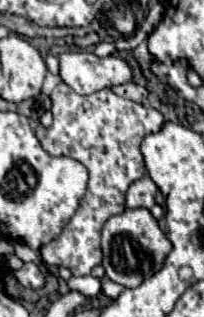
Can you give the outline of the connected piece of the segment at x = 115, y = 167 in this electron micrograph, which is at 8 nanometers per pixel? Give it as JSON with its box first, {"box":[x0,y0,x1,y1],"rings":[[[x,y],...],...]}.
{"box":[37,84,163,276],"rings":[[[57,84],[53,94],[53,126],[37,128],[37,138],[41,146],[53,156],[69,156],[79,160],[89,170],[89,186],[87,194],[81,200],[75,216],[69,220],[65,230],[45,244],[39,252],[45,264],[49,266],[65,266],[73,276],[85,276],[93,266],[101,264],[101,228],[113,216],[125,210],[125,192],[129,184],[143,178],[147,174],[143,156],[139,152],[141,140],[157,132],[163,126],[161,112],[145,108],[133,100],[121,98],[113,94],[111,88],[103,88],[95,94],[81,96],[73,92],[67,84]]]}

